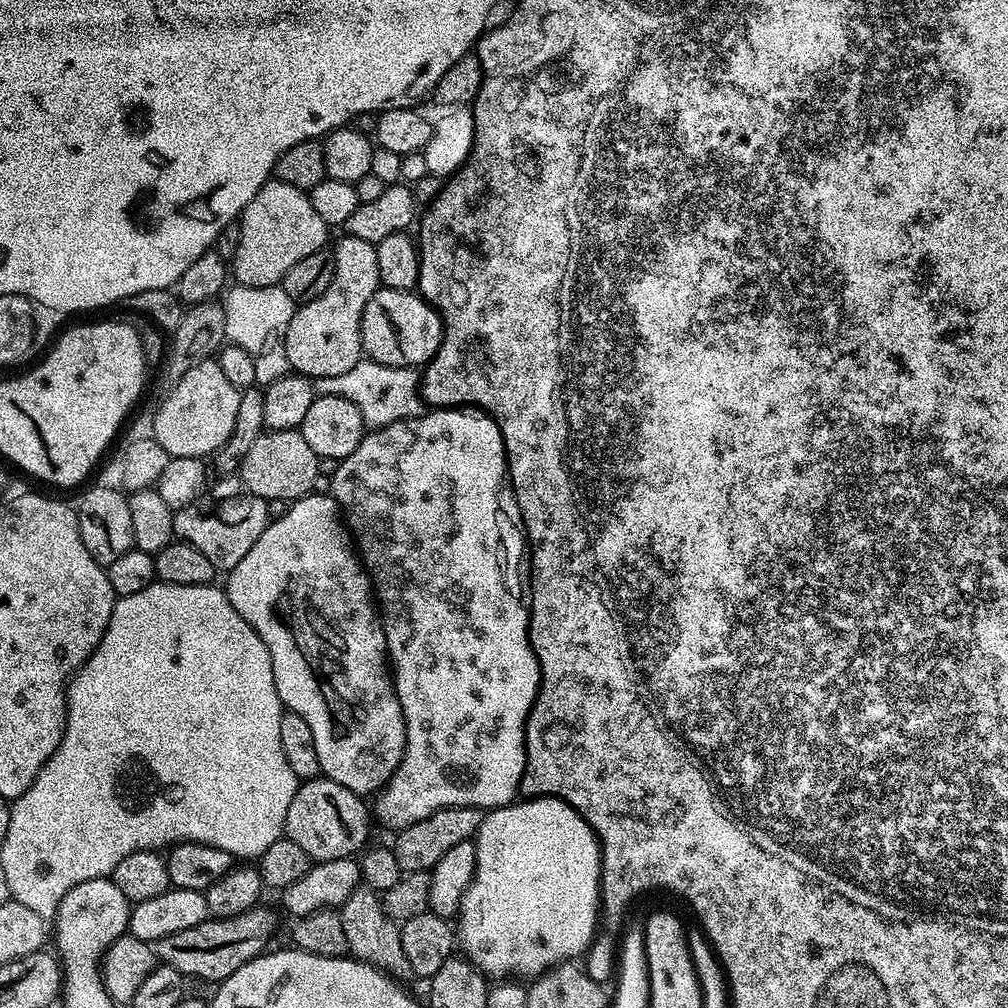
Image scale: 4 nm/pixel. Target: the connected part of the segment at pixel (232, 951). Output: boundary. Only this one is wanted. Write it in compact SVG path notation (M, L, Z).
M257 906L251 908L249 912L231 916L229 920L209 918L190 930L178 930L178 934L170 934L166 938L155 941L156 959L160 964L178 970L185 978L201 976L202 979L213 980L213 982L225 980L230 974L234 974L234 970L238 970L238 966L261 955L271 945L268 943L271 942L272 935L276 932L276 916L272 912L274 911L271 907Z

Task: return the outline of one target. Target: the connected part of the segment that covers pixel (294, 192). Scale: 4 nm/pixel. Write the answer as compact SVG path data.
M272 178L250 198L238 217L240 237L230 261L230 272L237 285L274 288L283 281L286 270L310 254L325 251L330 229L310 206L308 193Z

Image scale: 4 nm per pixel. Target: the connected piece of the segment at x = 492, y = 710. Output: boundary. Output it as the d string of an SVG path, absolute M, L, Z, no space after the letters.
M463 407L425 411L423 416L396 420L383 428L369 431L361 438L353 453L335 465L330 495L336 499L352 534L354 547L368 573L378 601L384 625L391 671L394 673L396 697L402 706L406 726L404 757L386 787L375 797L374 820L391 830L414 826L431 812L454 806L470 806L481 810L501 808L517 799L526 766L524 731L532 703L540 690L540 667L528 641L529 609L512 592L526 588L526 533L522 527L520 508L512 493L508 475L508 457L504 455L504 439L500 427L487 412L465 410Z

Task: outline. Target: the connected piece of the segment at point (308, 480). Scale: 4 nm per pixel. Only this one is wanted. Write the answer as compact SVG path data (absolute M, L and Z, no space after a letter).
M295 428L273 432L266 430L250 446L246 458L242 458L238 469L238 479L247 492L253 492L258 498L269 502L301 500L309 495L320 476L322 460L310 450L307 443Z

